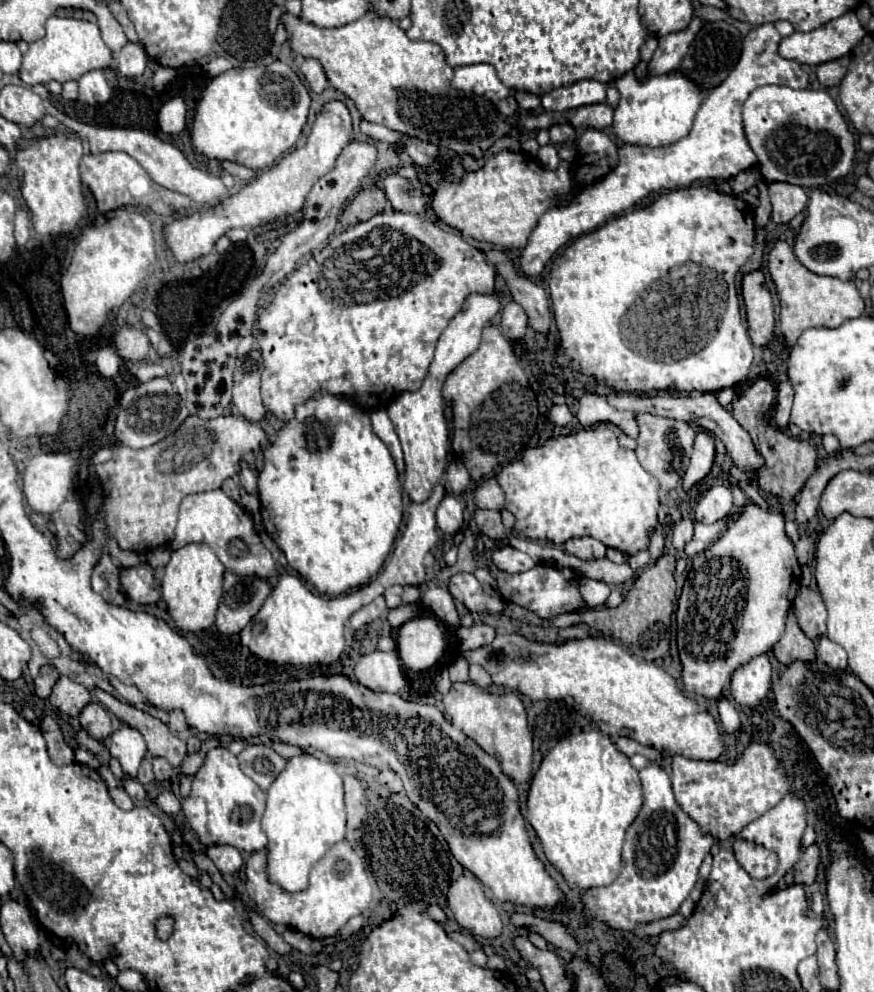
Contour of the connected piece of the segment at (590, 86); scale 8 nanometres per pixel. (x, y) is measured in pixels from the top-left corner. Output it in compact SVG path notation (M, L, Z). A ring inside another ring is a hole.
M580 80L570 86L556 88L556 92L548 92L542 96L542 106L546 112L564 112L570 108L598 104L606 100L606 84L596 80Z

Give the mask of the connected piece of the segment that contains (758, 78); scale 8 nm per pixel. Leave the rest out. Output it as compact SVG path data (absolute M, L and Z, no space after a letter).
M760 24L758 28L750 30L744 38L738 66L730 72L730 78L726 78L722 86L714 88L704 98L700 110L696 112L694 126L686 138L664 148L640 148L630 144L620 146L620 164L610 174L584 188L572 204L548 210L534 228L528 246L522 250L522 272L526 276L538 276L544 270L546 262L558 252L558 248L582 234L592 232L604 222L604 218L622 214L638 200L646 198L650 192L664 188L684 188L696 180L728 180L738 172L752 168L756 164L756 156L750 150L742 130L742 104L746 102L750 92L766 84L784 84L790 88L808 86L808 74L800 68L800 64L796 64L794 60L784 60L778 54L780 40L782 36L774 28L774 24Z

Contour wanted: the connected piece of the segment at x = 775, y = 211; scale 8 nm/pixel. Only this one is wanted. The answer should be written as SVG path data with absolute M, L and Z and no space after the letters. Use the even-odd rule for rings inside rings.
M772 182L768 184L770 202L772 202L772 220L776 224L790 222L796 214L806 210L808 196L800 186L788 182Z

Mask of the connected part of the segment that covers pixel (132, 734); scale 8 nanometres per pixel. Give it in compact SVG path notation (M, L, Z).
M120 724L120 728L110 736L110 756L122 764L126 776L136 778L140 762L148 756L144 736L136 728Z

